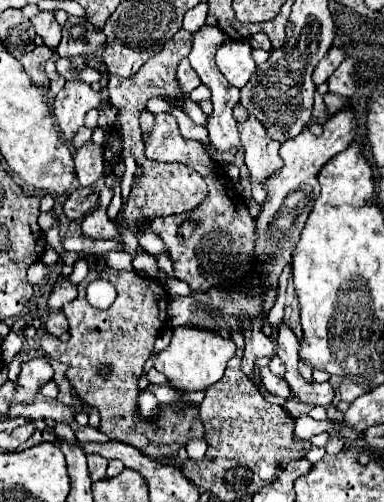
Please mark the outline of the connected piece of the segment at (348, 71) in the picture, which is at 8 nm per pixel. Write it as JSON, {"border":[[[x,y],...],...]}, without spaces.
{"border":[[[345,58],[341,62],[341,66],[331,74],[331,78],[327,80],[329,92],[351,98],[355,92],[355,62],[353,58]]]}

